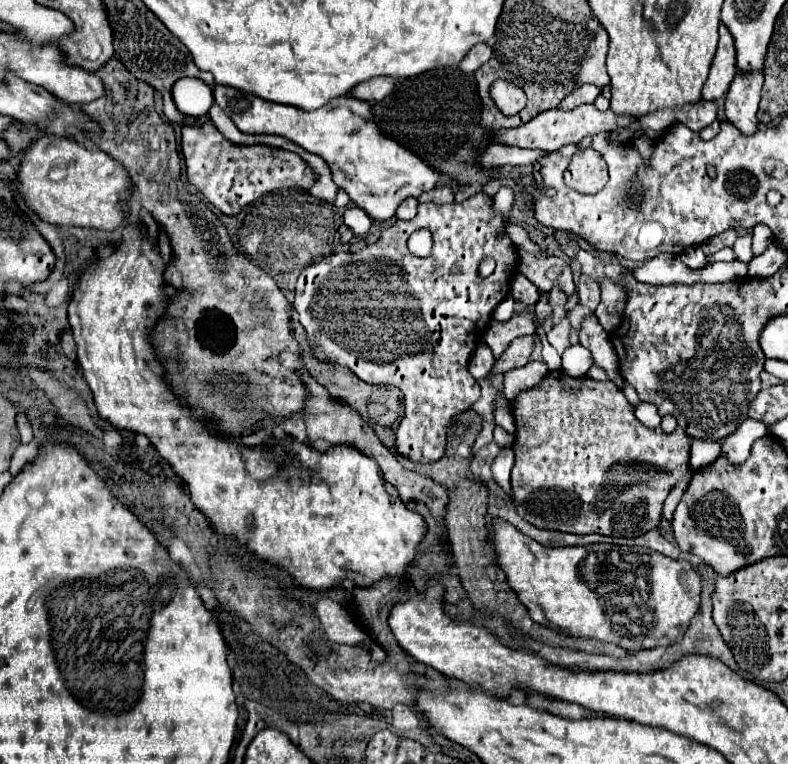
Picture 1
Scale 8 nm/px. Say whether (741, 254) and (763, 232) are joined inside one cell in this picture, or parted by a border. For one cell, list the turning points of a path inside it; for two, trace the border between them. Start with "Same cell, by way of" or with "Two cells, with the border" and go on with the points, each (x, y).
Two cells, with the border (752, 232), (753, 238), (751, 242), (751, 249), (753, 250), (753, 257)

